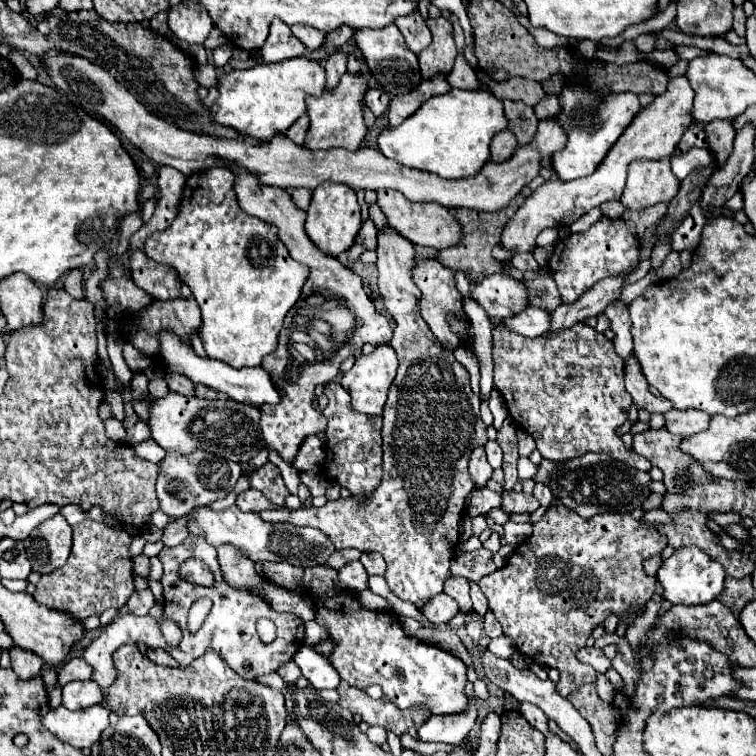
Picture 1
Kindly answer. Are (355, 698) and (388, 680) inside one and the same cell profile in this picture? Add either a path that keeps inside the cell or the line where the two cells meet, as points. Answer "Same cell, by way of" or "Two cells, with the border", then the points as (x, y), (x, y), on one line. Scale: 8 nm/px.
Two cells, with the border (341, 680), (347, 681), (350, 685), (353, 685), (358, 689), (366, 690)

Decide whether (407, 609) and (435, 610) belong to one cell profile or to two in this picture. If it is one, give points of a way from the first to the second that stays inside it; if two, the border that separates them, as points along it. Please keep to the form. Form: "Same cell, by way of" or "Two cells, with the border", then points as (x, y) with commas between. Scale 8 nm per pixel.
Two cells, with the border (418, 608), (418, 611), (431, 624), (434, 624), (435, 626)

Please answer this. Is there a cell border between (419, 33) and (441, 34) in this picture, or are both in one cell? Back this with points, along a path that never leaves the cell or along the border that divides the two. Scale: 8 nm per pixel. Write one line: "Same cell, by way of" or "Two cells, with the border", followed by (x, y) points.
Two cells, with the border (417, 56), (424, 49), (426, 49), (426, 47), (429, 47), (430, 43), (432, 42), (432, 32), (430, 31), (430, 28), (427, 26), (426, 21)

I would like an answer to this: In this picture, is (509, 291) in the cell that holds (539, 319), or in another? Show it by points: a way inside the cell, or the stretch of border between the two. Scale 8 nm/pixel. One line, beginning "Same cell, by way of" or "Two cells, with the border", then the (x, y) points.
Two cells, with the border (493, 321), (513, 317), (514, 315), (520, 313), (520, 311), (526, 309), (526, 307), (528, 306)

